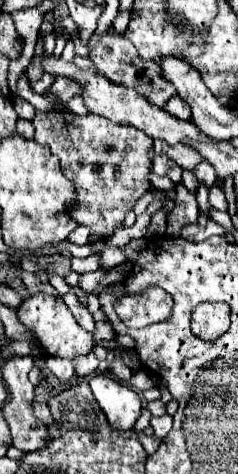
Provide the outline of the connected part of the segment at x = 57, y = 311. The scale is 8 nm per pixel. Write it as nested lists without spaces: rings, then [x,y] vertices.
[[[34,294],[24,300],[24,304],[18,308],[18,320],[32,332],[36,342],[40,344],[42,352],[54,358],[78,358],[92,350],[94,340],[92,336],[76,322],[68,306],[62,302],[62,298],[54,298],[48,294]]]

